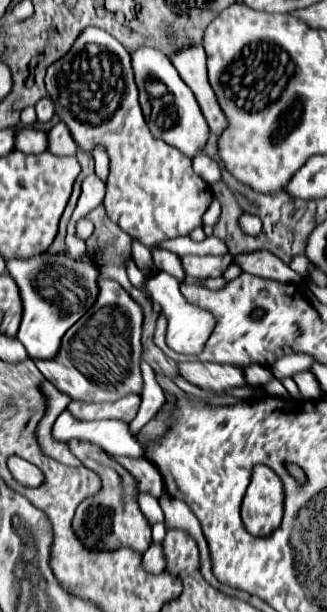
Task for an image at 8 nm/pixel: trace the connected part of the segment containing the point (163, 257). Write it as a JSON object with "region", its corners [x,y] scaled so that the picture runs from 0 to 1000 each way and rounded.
{"region":[[[471,404],[465,407],[465,423],[471,423],[471,433],[489,440],[489,443],[508,443],[520,449],[532,449],[544,459],[557,459],[563,453],[563,443],[557,443],[557,433],[550,433],[550,420],[508,410],[508,407],[483,407]]]}

